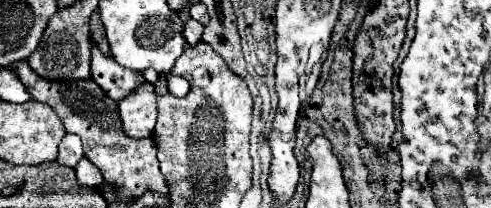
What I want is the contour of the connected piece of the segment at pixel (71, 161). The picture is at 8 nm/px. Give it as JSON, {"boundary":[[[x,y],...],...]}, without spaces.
{"boundary":[[[67,134],[61,144],[59,144],[59,156],[57,162],[65,164],[69,168],[75,168],[77,162],[83,158],[83,148],[81,148],[81,138],[75,134]]]}

